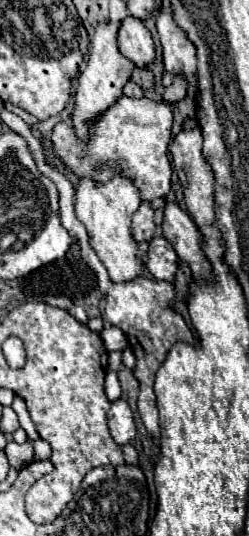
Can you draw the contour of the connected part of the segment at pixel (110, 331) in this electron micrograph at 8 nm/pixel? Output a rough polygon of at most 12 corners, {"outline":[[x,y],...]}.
{"outline":[[106,327],[100,336],[107,350],[129,346],[118,327]]}

